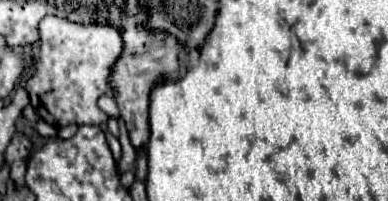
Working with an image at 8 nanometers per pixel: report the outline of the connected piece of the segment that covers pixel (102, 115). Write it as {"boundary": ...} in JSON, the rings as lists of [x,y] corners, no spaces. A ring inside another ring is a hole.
{"boundary":[[[44,16],[40,22],[40,58],[38,58],[38,70],[36,74],[28,80],[26,90],[32,94],[38,94],[40,98],[40,106],[38,106],[38,114],[54,128],[64,128],[70,124],[104,124],[108,120],[106,112],[102,112],[98,108],[98,98],[102,94],[114,96],[112,88],[110,88],[110,74],[112,68],[116,64],[116,60],[120,58],[120,52],[124,50],[124,42],[122,42],[122,30],[118,26],[112,24],[78,24],[78,22],[70,22],[66,18],[58,18],[58,16]]]}

